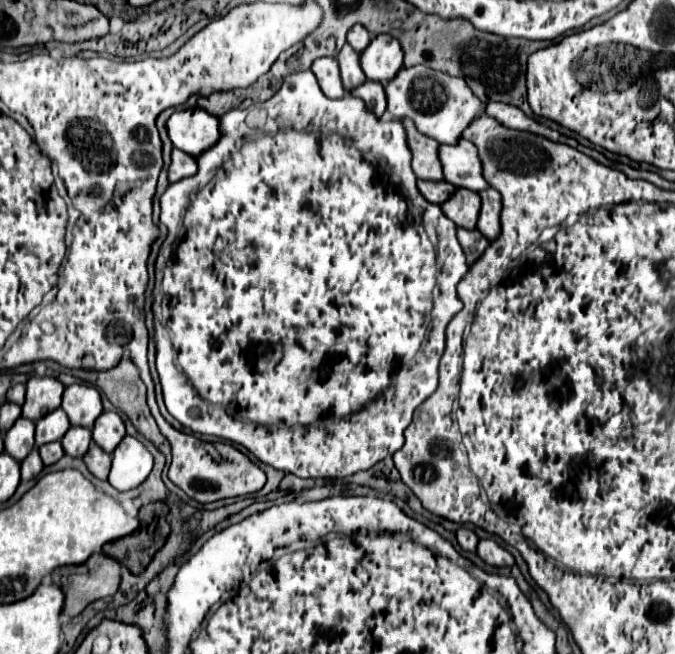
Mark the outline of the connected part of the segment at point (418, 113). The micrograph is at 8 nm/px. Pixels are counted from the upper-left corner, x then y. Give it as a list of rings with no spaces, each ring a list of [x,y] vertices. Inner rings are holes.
[[[426,66],[402,68],[396,78],[386,82],[386,96],[392,118],[410,118],[422,134],[436,138],[440,144],[456,144],[462,138],[462,132],[486,108],[486,102],[480,102],[480,98],[472,94],[464,78],[448,76]]]

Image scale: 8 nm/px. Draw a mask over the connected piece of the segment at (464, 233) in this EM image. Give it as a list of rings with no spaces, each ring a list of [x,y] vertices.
[[[458,228],[458,238],[460,238],[460,246],[464,246],[464,254],[466,254],[466,260],[468,260],[470,266],[472,266],[472,264],[484,254],[484,250],[490,246],[488,238],[484,238],[478,230]]]

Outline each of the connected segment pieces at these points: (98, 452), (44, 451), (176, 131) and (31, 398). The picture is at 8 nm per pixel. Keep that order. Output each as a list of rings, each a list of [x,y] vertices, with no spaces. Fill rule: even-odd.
[[[92,444],[88,448],[88,452],[84,454],[84,462],[88,466],[88,470],[100,478],[100,480],[106,480],[108,474],[110,474],[110,466],[112,466],[112,454],[104,452],[100,446]]]
[[[52,442],[52,444],[44,444],[38,448],[40,450],[40,456],[42,456],[42,462],[46,466],[58,462],[62,456],[64,456],[64,450],[62,450],[62,444],[60,442]]]
[[[200,108],[174,112],[166,122],[166,130],[174,148],[190,154],[192,158],[198,158],[220,138],[218,118]]]
[[[32,376],[26,384],[26,402],[22,404],[22,416],[30,420],[40,420],[44,414],[56,410],[62,402],[64,384],[52,376]]]

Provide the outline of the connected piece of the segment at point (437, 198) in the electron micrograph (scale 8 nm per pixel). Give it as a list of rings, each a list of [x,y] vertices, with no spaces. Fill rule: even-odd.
[[[418,180],[418,188],[424,194],[424,198],[432,204],[444,204],[456,192],[456,186],[450,184],[450,182],[444,182],[444,180],[442,182]]]

